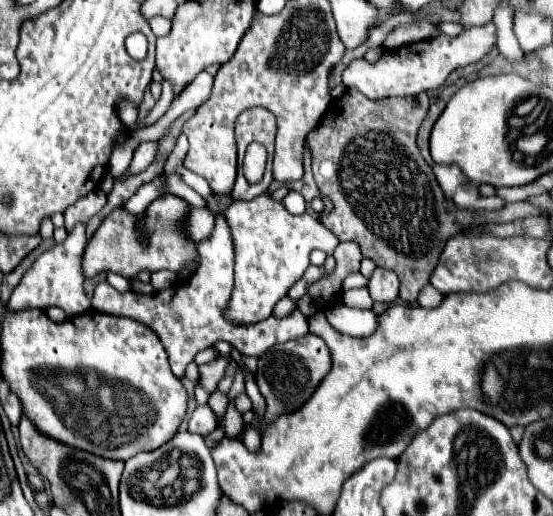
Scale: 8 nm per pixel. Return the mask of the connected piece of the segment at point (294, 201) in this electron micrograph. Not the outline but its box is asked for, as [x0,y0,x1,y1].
[284,191,306,213]

